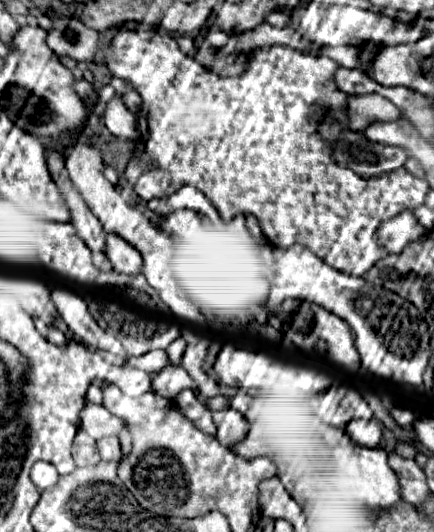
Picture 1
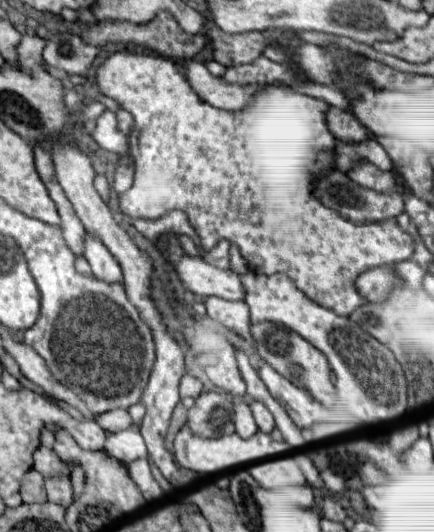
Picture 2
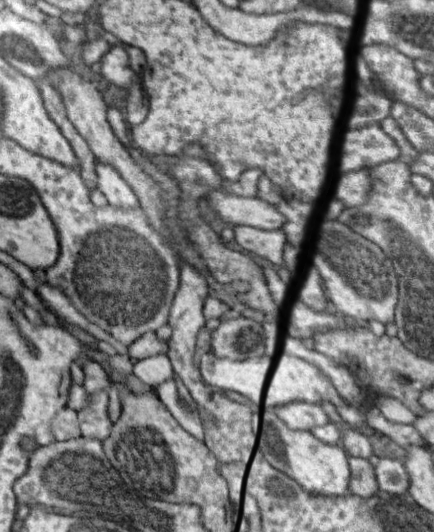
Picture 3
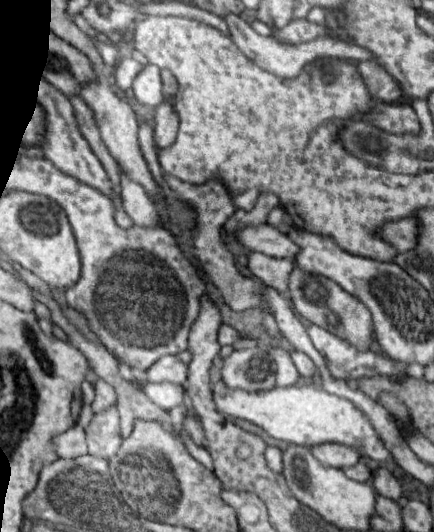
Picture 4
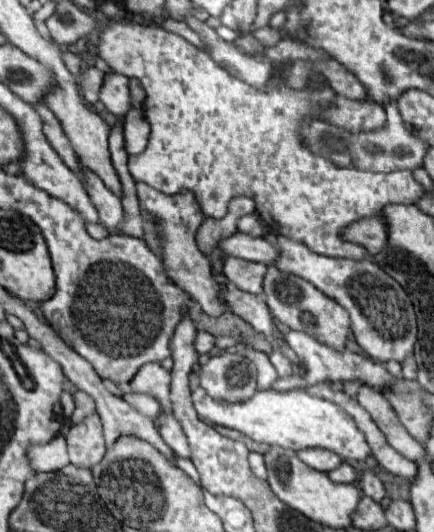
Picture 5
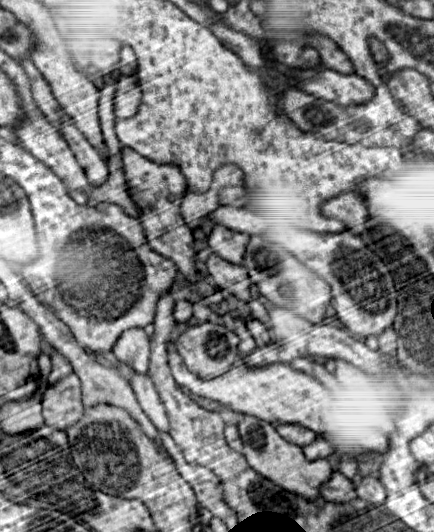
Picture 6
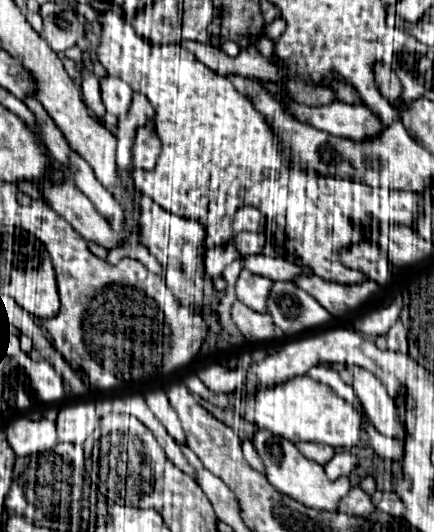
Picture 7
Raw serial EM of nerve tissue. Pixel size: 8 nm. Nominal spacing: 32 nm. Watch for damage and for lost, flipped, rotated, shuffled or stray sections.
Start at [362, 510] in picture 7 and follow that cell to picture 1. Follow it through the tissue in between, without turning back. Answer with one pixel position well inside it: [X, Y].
[414, 485]

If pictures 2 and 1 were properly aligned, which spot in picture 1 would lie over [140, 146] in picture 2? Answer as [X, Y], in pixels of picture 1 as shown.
[149, 126]

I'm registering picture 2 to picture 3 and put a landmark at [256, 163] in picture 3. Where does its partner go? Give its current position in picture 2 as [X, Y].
[228, 234]

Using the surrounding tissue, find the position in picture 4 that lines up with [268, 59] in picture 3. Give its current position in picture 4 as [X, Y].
[294, 88]

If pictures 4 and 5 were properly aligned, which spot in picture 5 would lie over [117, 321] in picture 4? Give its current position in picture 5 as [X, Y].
[95, 332]

